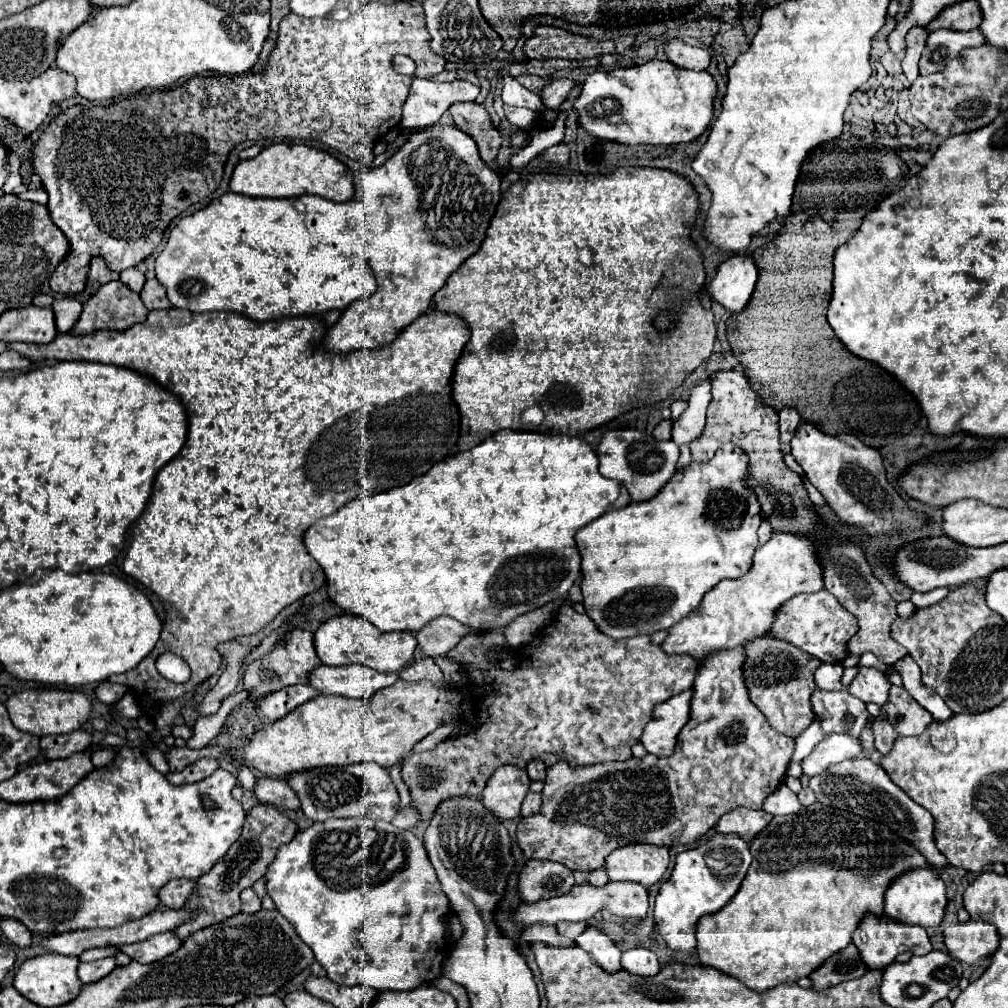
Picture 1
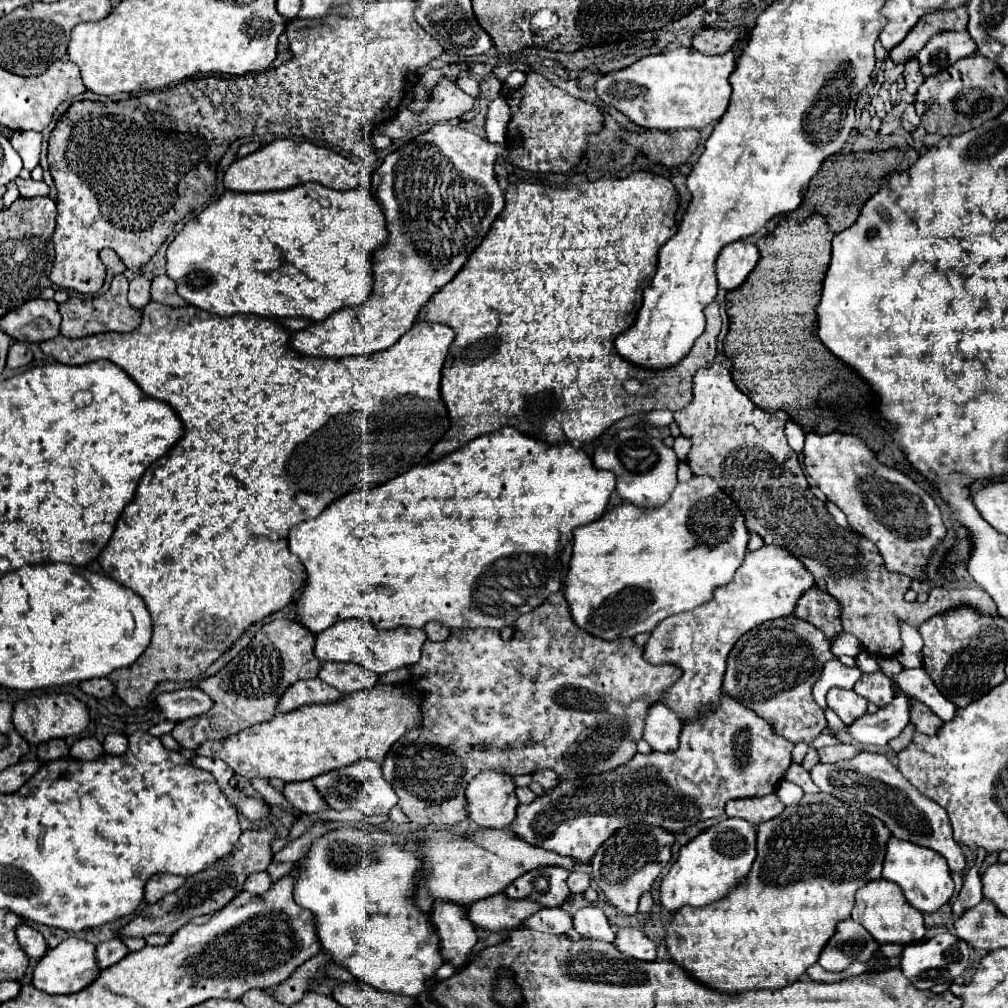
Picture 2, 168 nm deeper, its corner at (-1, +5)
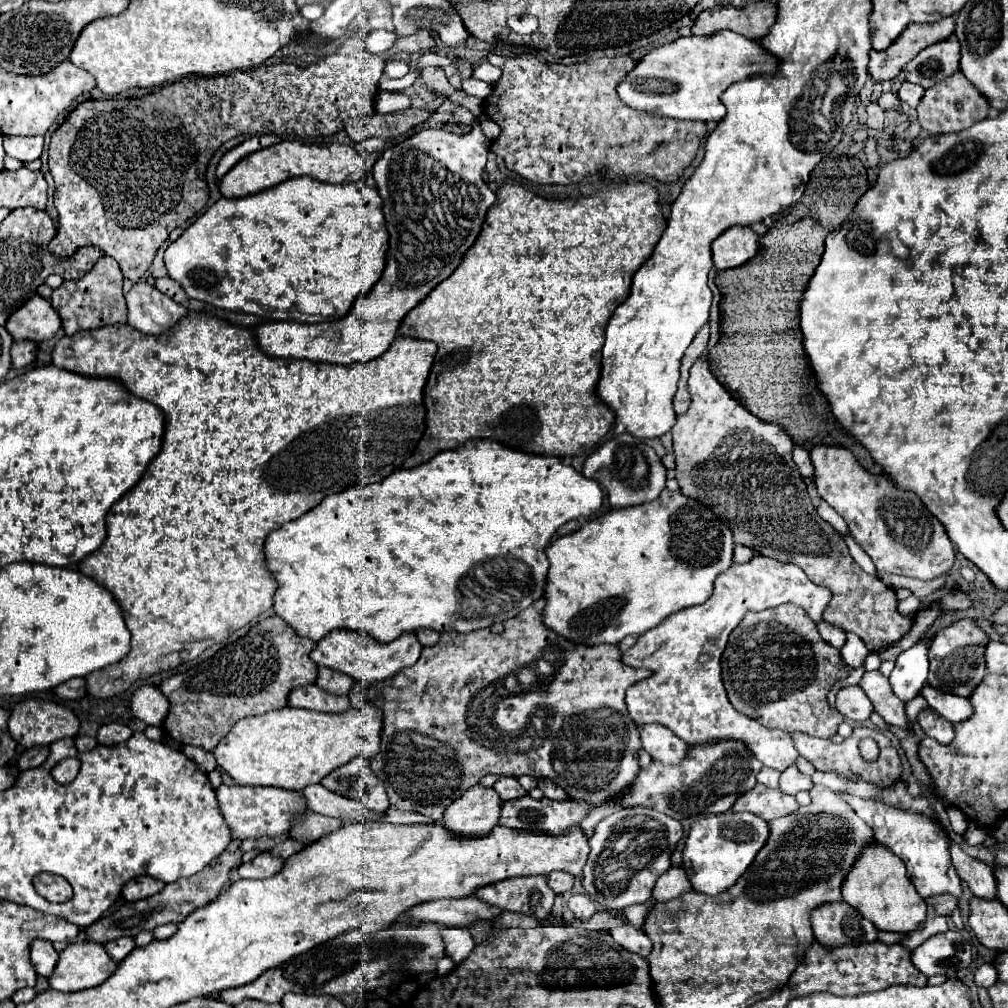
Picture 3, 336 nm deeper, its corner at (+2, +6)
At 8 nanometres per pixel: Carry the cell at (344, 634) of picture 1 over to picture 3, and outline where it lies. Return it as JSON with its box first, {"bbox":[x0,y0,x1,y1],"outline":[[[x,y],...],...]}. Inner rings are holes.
{"bbox":[309,628,423,682],"outline":[[[339,628],[339,630],[329,632],[327,636],[323,636],[309,656],[317,666],[327,666],[327,668],[339,670],[361,682],[379,682],[379,680],[385,680],[385,678],[397,674],[399,670],[403,670],[407,666],[413,666],[421,654],[421,650],[423,650],[423,646],[419,644],[415,632],[405,632],[399,638],[395,638],[393,642],[383,644],[357,630]]]}

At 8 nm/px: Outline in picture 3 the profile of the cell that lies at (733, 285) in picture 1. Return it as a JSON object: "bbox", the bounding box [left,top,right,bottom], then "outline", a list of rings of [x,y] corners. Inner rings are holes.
{"bbox":[711,228,759,270],"outline":[[[731,228],[711,244],[711,250],[717,270],[743,266],[759,250],[757,234],[751,228]]]}

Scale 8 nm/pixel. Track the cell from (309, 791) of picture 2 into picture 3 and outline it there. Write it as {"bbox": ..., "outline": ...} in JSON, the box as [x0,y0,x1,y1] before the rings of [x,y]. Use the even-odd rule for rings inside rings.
{"bbox":[301,784,381,822],"outline":[[[311,784],[305,786],[301,790],[307,808],[317,812],[317,814],[325,814],[325,816],[335,816],[335,818],[349,818],[349,820],[357,820],[357,822],[365,822],[365,820],[379,820],[381,814],[365,810],[359,802],[353,802],[349,798],[337,796],[331,790],[325,790],[321,784]]]}

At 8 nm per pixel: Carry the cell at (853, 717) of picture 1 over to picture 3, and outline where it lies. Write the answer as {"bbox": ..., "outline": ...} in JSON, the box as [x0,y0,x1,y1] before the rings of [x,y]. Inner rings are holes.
{"bbox":[837,686,873,722],"outline":[[[851,686],[851,688],[843,688],[837,692],[837,710],[847,720],[863,722],[871,716],[873,706],[871,706],[871,700],[865,696],[865,692],[859,686]]]}

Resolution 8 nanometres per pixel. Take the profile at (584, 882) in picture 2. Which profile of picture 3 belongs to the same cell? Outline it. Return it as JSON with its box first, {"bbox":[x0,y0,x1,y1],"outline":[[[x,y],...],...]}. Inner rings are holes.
{"bbox":[549,870,575,894],"outline":[[[561,870],[549,874],[549,886],[551,886],[557,894],[571,892],[571,890],[573,890],[573,884],[575,884],[575,876],[573,876],[573,874],[567,874],[567,872],[561,872]]]}

